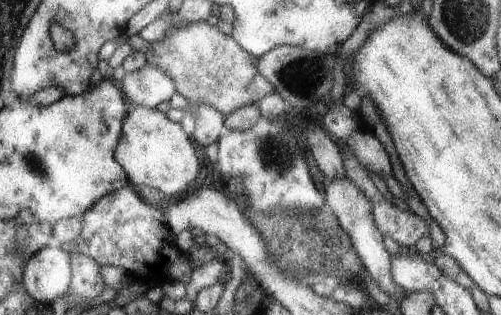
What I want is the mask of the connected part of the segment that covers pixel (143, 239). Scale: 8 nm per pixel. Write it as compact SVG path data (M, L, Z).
M125 184L123 187L111 193L102 195L91 207L88 207L87 211L80 217L81 227L75 238L78 252L94 259L100 266L115 266L116 268L121 268L126 271L127 275L138 279L140 283L145 285L153 282L145 279L145 277L151 277L153 273L157 273L159 267L165 267L165 265L171 266L173 263L181 262L193 269L215 260L211 257L211 252L203 247L203 241L201 247L193 244L186 251L181 251L175 244L172 244L173 233L167 231L168 227L165 227L164 211L161 207L162 206L145 203L136 193L136 188L133 189L130 184Z

